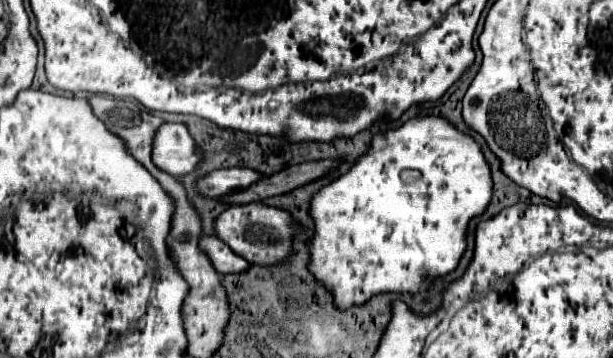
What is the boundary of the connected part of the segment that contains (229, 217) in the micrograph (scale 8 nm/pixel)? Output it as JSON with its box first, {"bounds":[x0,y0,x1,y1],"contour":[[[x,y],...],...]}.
{"bounds":[215,202,293,264],"contour":[[[251,202],[243,206],[229,206],[227,210],[223,210],[215,218],[215,234],[249,264],[271,264],[271,260],[283,260],[289,254],[293,226],[291,216],[285,210],[271,208],[261,202]]]}

